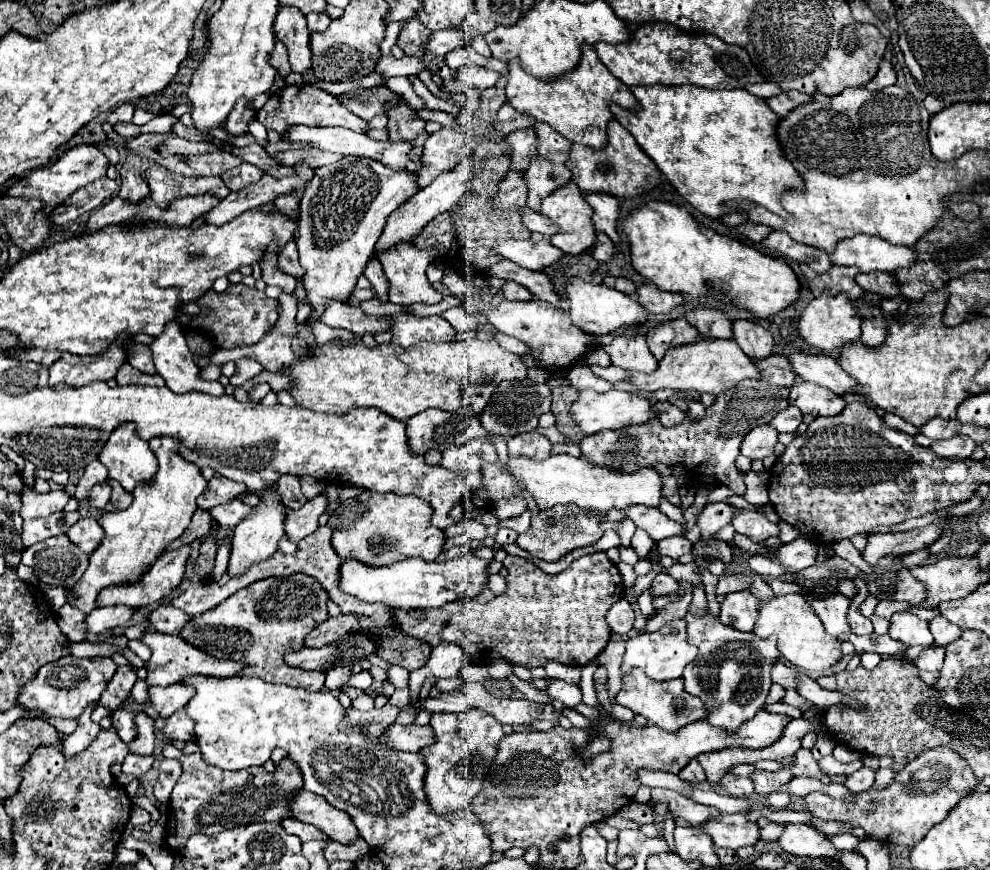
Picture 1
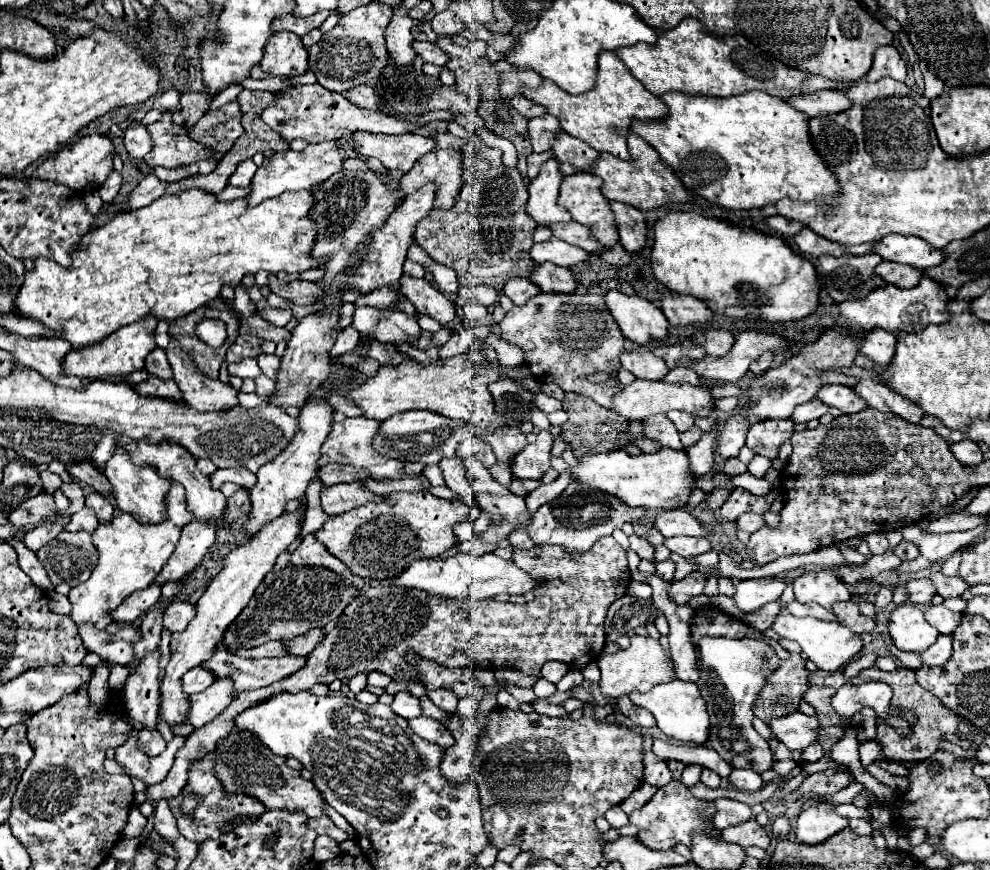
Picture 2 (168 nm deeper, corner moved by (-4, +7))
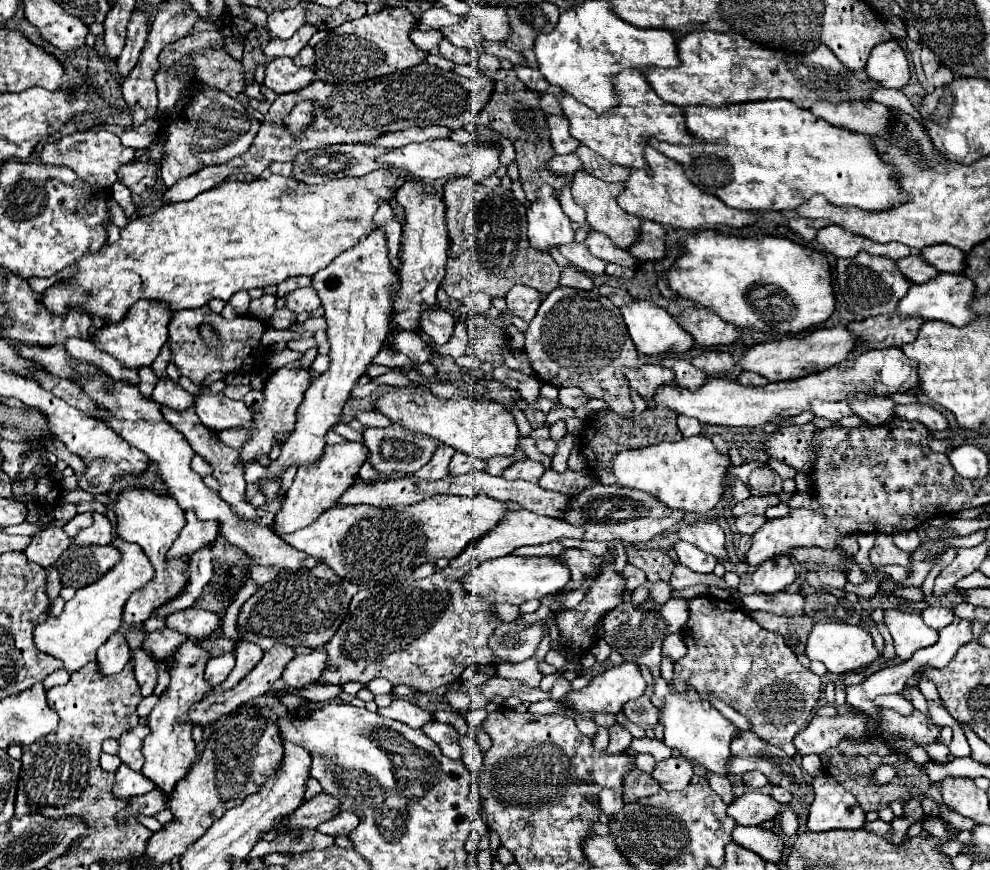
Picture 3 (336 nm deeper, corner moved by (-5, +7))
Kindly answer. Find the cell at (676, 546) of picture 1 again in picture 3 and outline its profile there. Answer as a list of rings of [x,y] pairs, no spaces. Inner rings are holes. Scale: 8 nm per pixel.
[[[678,540],[678,542],[674,544],[674,550],[676,550],[676,554],[678,554],[678,560],[680,560],[686,568],[690,568],[690,570],[694,570],[694,572],[700,572],[700,574],[712,572],[714,566],[718,564],[718,560],[716,560],[714,556],[702,552],[700,548],[696,548],[694,544],[684,542],[684,540]]]

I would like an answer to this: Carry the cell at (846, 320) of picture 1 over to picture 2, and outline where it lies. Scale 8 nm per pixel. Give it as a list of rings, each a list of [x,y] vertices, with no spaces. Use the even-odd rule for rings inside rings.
[[[927,276],[921,278],[921,282],[915,288],[897,288],[893,284],[887,284],[885,288],[873,290],[865,300],[853,300],[853,302],[843,302],[839,304],[841,314],[857,324],[859,330],[873,330],[873,328],[883,328],[887,332],[921,332],[929,324],[943,324],[949,320],[949,310],[947,310],[947,294],[941,292],[941,284],[933,284]]]

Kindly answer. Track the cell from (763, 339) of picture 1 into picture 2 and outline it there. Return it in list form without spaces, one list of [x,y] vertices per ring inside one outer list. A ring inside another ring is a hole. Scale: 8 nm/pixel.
[[[765,352],[755,364],[751,364],[751,372],[755,374],[755,376],[759,376],[759,374],[763,374],[763,372],[767,372],[769,368],[771,368],[771,362],[773,362],[773,356],[769,354],[769,352]]]

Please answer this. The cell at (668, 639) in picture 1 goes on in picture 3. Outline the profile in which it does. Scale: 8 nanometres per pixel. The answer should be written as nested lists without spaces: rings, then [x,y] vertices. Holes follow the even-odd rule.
[[[624,662],[624,664],[620,664],[620,666],[612,666],[612,668],[604,670],[602,674],[598,674],[596,678],[592,678],[592,682],[590,682],[586,688],[582,688],[582,690],[578,690],[578,692],[568,692],[568,694],[566,694],[564,698],[560,698],[560,700],[566,702],[568,708],[572,708],[572,710],[580,712],[582,716],[590,718],[592,714],[600,714],[600,712],[612,712],[612,714],[620,712],[622,706],[624,706],[628,700],[640,698],[640,696],[644,694],[644,690],[646,690],[646,680],[642,678],[638,664],[634,664],[634,662]]]

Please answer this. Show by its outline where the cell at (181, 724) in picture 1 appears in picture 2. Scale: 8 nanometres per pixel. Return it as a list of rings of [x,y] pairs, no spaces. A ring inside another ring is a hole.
[[[223,676],[221,680],[215,680],[205,692],[189,696],[191,708],[189,708],[187,722],[193,728],[201,728],[209,724],[215,716],[219,716],[231,704],[233,692],[235,692],[233,680],[229,680],[229,676]]]

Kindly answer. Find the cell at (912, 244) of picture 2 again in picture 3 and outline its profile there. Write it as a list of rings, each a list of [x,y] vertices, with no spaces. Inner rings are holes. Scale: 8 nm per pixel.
[[[938,244],[938,246],[926,246],[920,250],[920,256],[932,264],[938,272],[952,272],[958,274],[962,272],[962,264],[964,264],[964,252],[954,248],[954,246],[946,246],[946,244]]]

